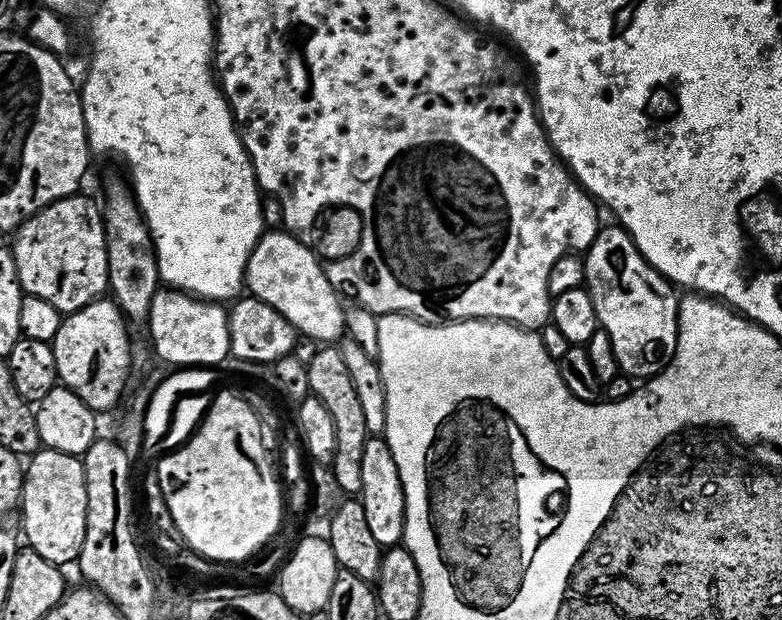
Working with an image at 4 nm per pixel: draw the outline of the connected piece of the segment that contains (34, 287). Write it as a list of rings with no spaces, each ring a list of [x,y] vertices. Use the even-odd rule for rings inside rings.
[[[84,195],[55,200],[25,220],[10,240],[21,289],[27,295],[46,298],[62,314],[77,312],[109,291],[102,208]]]

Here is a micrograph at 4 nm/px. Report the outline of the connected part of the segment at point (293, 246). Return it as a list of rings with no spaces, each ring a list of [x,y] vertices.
[[[268,230],[261,235],[260,241],[256,243],[248,259],[244,271],[244,283],[253,297],[279,313],[301,337],[304,335],[312,340],[320,340],[316,342],[336,342],[339,336],[345,335],[345,305],[340,304],[341,297],[328,280],[328,275],[324,272],[324,264],[316,261],[315,254],[302,241],[295,240],[290,233]]]

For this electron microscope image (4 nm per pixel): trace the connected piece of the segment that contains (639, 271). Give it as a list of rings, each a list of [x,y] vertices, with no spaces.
[[[623,226],[601,227],[594,242],[586,249],[584,284],[594,302],[596,323],[610,338],[617,369],[628,376],[657,376],[676,353],[676,318],[678,315],[677,289],[657,268],[640,253],[636,243]]]

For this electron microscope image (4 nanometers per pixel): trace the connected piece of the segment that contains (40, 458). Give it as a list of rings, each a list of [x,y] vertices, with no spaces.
[[[46,447],[32,453],[24,468],[24,486],[18,508],[24,511],[22,536],[27,547],[57,566],[65,566],[71,560],[73,563],[86,538],[88,503],[83,459]]]

